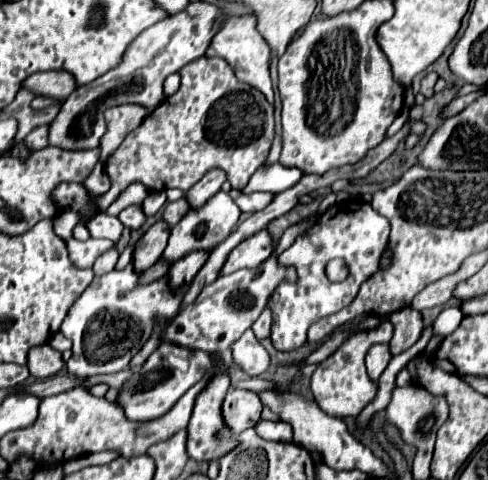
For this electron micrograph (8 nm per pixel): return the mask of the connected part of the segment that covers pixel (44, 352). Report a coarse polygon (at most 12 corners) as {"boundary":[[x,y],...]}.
{"boundary":[[49,344],[29,350],[33,378],[55,376],[63,368],[61,354]]}

